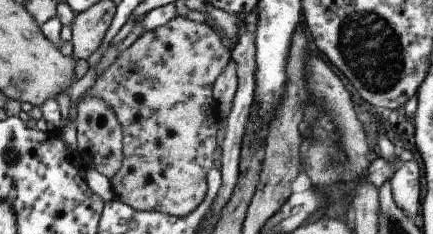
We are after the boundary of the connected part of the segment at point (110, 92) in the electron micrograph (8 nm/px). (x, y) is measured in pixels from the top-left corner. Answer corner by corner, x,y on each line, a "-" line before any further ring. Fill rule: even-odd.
190,17
172,19
168,24
155,28
153,31
146,31
138,40
116,58
116,61
108,70
103,73
93,88
88,91
91,95
96,95
107,100
112,108
115,108
119,119
122,121
125,130
125,151
126,160
122,170
112,179
115,192
119,200
133,206
139,211
160,211
166,214
185,217
191,215
207,199
210,187
211,170
219,165
218,148
222,146
219,141
219,131
221,130
222,104
218,101
215,92
215,84
218,82
233,60
233,51
226,48
222,36
207,23
192,20

